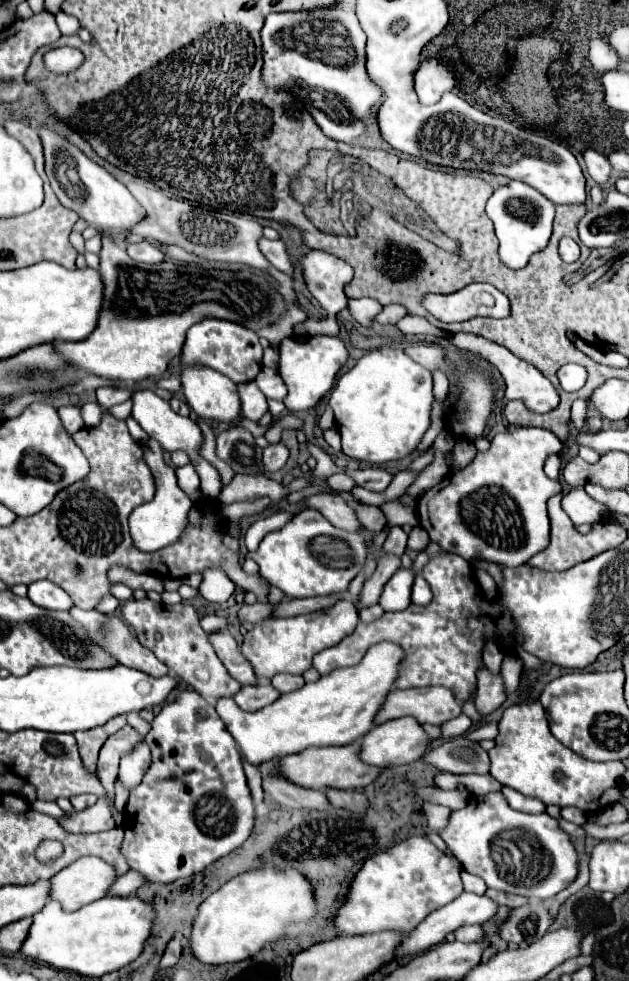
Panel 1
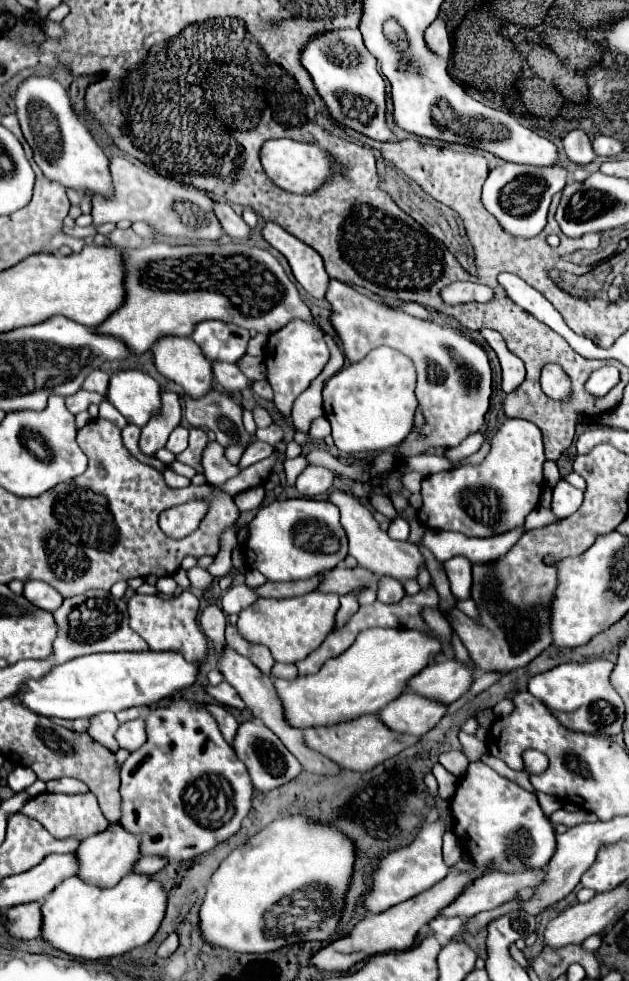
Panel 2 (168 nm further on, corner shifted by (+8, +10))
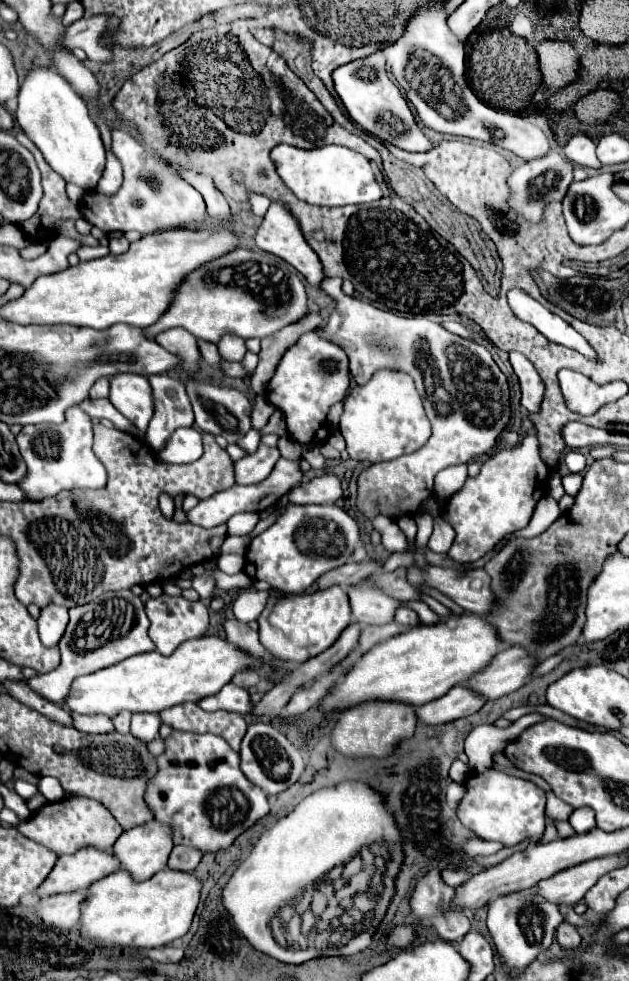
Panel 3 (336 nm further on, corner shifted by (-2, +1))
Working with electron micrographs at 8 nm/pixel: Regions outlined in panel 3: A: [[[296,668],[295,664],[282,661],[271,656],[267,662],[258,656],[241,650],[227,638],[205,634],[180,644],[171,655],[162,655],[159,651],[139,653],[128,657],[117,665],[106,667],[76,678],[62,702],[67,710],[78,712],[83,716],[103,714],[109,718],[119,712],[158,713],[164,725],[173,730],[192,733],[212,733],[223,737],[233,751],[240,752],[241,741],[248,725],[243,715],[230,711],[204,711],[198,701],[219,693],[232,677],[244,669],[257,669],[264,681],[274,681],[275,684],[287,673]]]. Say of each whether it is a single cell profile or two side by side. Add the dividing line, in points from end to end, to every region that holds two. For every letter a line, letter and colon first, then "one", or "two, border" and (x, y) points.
A: two, border (196, 704), (186, 701), (158, 713)

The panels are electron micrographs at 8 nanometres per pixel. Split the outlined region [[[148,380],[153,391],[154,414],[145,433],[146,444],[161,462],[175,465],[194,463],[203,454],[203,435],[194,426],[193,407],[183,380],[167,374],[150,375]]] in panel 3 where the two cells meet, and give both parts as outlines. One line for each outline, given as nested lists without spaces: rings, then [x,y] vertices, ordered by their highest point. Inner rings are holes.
[[[167,374],[148,376],[153,391],[154,414],[145,433],[146,444],[157,455],[176,429],[194,425],[194,412],[183,380]]]
[[[194,425],[176,429],[157,453],[161,462],[175,465],[194,463],[202,454],[203,435]]]

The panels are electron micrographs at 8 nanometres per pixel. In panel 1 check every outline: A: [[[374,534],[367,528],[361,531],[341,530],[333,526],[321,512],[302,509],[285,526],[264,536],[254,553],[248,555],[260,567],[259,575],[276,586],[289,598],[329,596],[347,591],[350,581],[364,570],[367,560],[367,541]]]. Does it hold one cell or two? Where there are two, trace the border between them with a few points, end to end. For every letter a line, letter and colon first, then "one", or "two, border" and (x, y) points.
A: one

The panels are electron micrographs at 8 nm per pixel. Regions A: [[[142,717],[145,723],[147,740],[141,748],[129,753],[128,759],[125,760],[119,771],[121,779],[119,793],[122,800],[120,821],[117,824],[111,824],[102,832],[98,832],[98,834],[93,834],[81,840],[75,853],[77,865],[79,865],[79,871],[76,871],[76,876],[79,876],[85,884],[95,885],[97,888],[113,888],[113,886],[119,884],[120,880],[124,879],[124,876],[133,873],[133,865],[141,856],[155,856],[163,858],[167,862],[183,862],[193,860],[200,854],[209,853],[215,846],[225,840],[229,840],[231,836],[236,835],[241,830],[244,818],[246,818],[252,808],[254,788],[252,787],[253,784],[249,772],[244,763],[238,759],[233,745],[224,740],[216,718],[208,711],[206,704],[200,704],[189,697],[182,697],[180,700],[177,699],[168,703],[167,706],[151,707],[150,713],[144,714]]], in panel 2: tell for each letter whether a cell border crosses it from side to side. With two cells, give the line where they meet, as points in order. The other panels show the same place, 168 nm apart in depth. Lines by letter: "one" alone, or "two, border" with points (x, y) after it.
A: two, border (118, 823), (139, 838), (138, 852), (141, 855)

